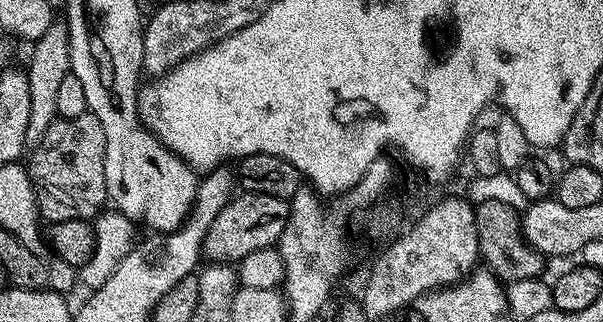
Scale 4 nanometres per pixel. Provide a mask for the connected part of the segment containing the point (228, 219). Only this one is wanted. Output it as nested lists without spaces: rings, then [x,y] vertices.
[[[241,192],[234,195],[223,210],[217,212],[214,220],[208,221],[203,232],[203,249],[213,264],[236,265],[251,250],[274,247],[280,241],[283,230],[289,221],[289,201],[271,198],[271,194]]]

